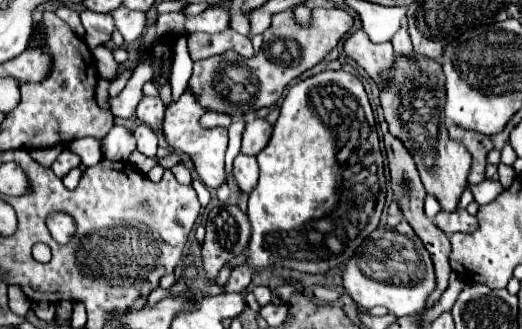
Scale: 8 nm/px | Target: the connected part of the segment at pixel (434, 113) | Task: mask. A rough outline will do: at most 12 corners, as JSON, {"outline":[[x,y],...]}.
{"outline":[[395,57],[389,133],[457,211],[471,155],[449,139],[439,61]]}

